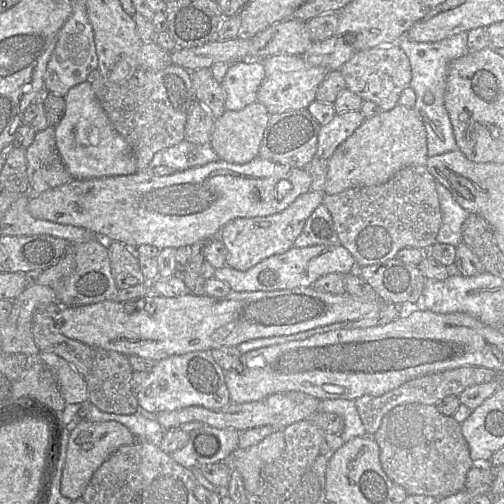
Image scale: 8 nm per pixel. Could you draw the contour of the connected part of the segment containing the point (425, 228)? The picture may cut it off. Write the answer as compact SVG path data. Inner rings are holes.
M423 165L405 167L383 185L356 187L339 194L325 195L323 203L332 216L340 244L352 254L360 267L394 259L405 247L429 251L437 243L436 239L443 224L436 180Z

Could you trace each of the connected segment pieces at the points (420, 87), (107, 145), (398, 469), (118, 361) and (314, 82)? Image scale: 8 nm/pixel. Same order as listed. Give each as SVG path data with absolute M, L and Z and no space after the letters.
M461 32L438 42L428 43L415 42L405 36L397 43L410 61L412 72L410 86L416 93L414 109L426 128L429 157L458 149L450 117L445 107L446 80L451 63L469 52L468 46L464 43L467 41L464 39L467 35L467 32Z
M88 81L72 87L64 99L65 112L55 126L55 142L72 179L129 175L139 171L130 146L114 129Z
M408 403L396 406L383 417L373 439L379 446L380 463L384 472L393 482L402 486L408 495L441 499L465 489L466 476L474 462L462 435L461 423L453 416L440 413L436 405Z
M101 348L93 349L93 363L86 375L85 382L88 389L88 400L98 409L106 413L129 415L134 414L138 402L130 386L132 367L128 357L119 352Z
M278 54L261 61L265 67L265 78L258 90L257 99L271 115L308 108L316 100L318 87L330 71L321 66L313 66L298 55Z

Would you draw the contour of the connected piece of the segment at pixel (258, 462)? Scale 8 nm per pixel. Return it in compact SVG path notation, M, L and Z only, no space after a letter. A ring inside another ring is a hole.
M278 429L258 444L247 449L238 448L230 456L227 464L242 475L247 498L248 494L254 493L259 487L262 468L280 457L285 446L284 429Z

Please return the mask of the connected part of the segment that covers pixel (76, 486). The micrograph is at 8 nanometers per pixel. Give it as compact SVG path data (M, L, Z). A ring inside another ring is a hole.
M79 419L69 433L60 491L71 500L80 498L98 467L120 446L134 443L133 433L116 421L89 422Z

